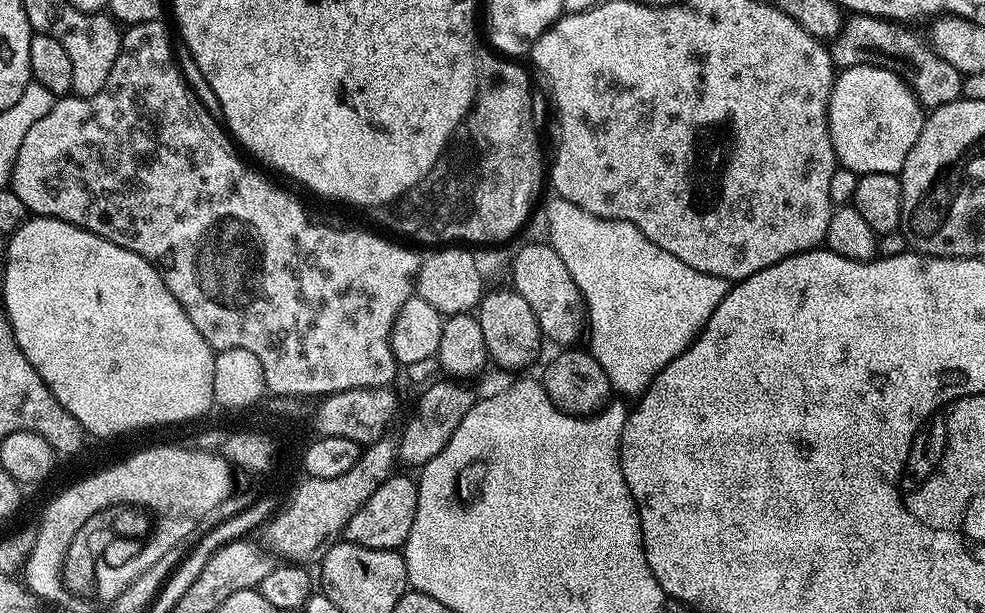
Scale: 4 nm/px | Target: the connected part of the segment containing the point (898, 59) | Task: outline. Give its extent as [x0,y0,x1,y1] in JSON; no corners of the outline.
[831,15,964,110]

